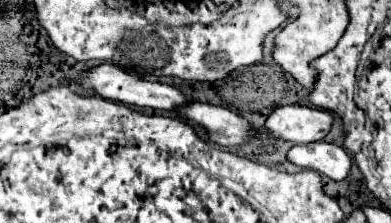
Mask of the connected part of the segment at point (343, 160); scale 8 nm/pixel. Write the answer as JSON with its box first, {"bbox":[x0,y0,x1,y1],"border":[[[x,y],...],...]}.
{"bbox":[287,143,351,181],"border":[[[311,143],[311,145],[295,145],[287,153],[289,161],[303,167],[319,171],[321,175],[327,175],[333,181],[347,179],[351,171],[351,157],[349,153],[335,145],[335,143]]]}

